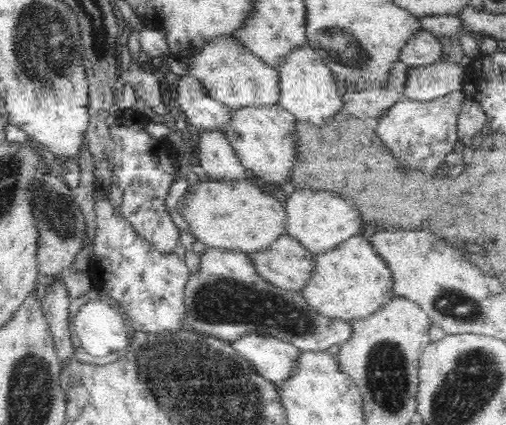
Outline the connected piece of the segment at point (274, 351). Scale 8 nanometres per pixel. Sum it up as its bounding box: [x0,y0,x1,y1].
[231,333,301,386]

